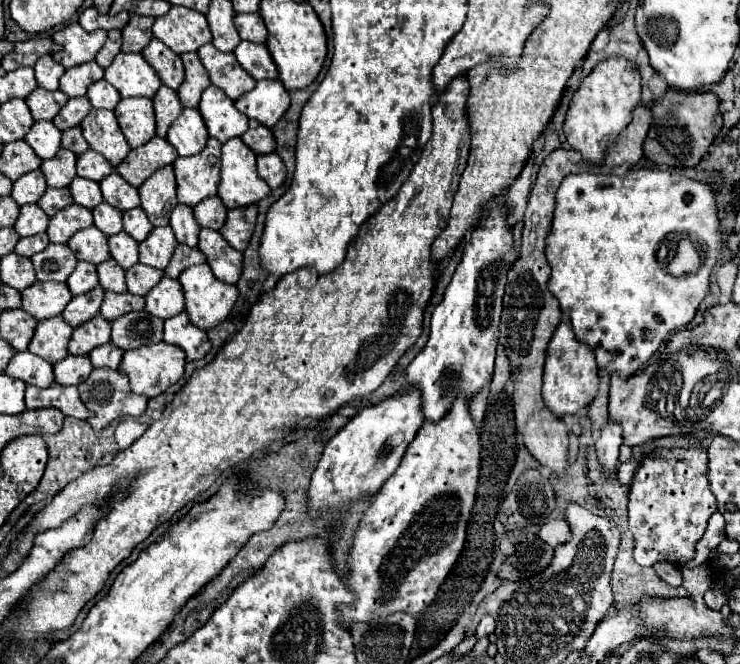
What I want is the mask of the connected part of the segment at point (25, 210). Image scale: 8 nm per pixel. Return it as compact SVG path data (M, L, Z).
M25 204L21 206L15 230L19 232L19 236L35 236L45 232L47 224L49 224L49 216L37 204Z

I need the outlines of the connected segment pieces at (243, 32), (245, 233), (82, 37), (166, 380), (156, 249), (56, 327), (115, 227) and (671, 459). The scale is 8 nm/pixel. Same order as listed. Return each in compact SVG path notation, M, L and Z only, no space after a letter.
M255 12L255 14L237 14L235 16L235 26L239 30L241 40L249 40L255 44L265 44L267 40L267 28L263 18Z
M257 206L233 208L227 212L227 222L221 228L221 234L235 250L243 252L251 240L255 222L257 222Z
M73 22L67 28L55 32L53 40L61 46L61 52L53 54L53 60L65 68L73 68L95 60L97 52L103 48L107 40L107 32L105 30L85 32L79 26L79 22Z
M167 342L127 350L119 372L129 376L133 392L155 398L183 376L185 352Z
M171 226L153 228L151 234L139 244L139 262L153 266L157 270L165 270L165 266L173 256L175 246L177 240Z
M61 316L41 320L37 324L33 340L29 342L29 352L51 364L57 364L69 354L67 344L71 334L73 334L73 328Z
M107 202L99 204L95 210L93 210L93 216L95 216L95 226L107 234L107 236L113 236L113 234L119 234L123 230L123 222L121 222L121 212L113 206L109 206Z
M697 442L693 444L691 448L655 448L651 454L645 454L635 470L635 476L633 476L633 482L631 482L631 488L629 488L629 530L633 532L635 536L635 550L633 550L633 558L637 560L637 564L641 566L653 566L655 562L671 562L671 564L677 564L677 566L683 566L687 564L689 560L695 558L695 548L697 548L697 542L701 540L703 536L703 530L707 526L707 520L711 518L713 512L717 512L717 498L713 496L711 492L711 486L709 486L709 478L707 478L707 444L705 442Z

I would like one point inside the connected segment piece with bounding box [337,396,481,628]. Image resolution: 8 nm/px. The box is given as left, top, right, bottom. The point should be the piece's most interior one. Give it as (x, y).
(409, 539)

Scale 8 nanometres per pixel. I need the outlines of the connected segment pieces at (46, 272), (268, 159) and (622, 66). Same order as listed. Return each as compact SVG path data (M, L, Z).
M49 244L43 252L31 256L37 280L65 282L77 266L77 258L67 244Z
M275 152L257 156L257 170L259 170L259 176L269 184L269 188L281 186L285 182L285 176L287 176L285 164L279 158L279 154L275 154Z
M619 56L599 62L571 98L563 122L567 144L573 150L579 150L585 160L599 164L605 156L607 146L613 144L615 138L623 132L623 128L631 122L631 112L639 104L639 100L641 100L641 74L637 64Z

